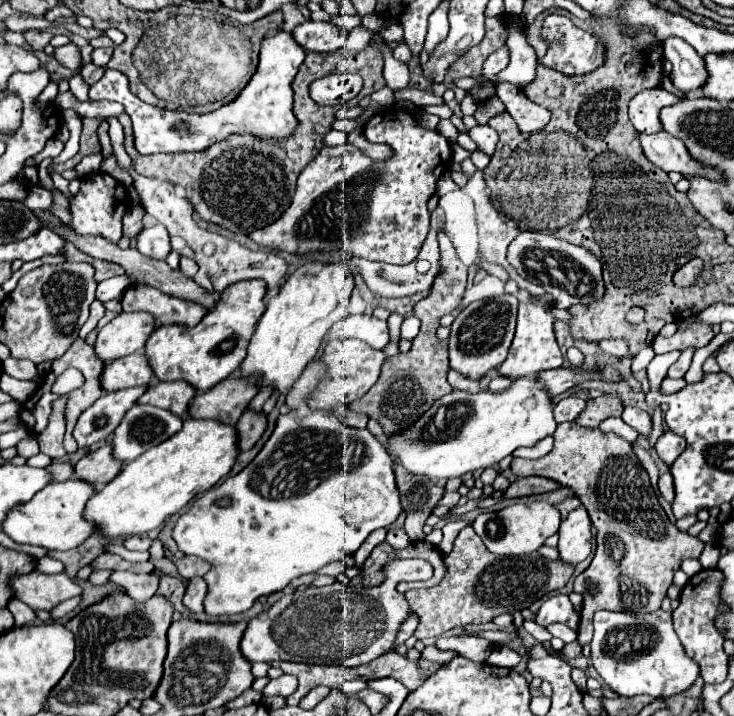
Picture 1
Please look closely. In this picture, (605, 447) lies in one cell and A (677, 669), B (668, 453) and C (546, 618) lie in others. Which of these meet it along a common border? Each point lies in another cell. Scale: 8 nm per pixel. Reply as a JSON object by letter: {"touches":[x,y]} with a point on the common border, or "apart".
{"A":{"touches":[650,611]},"B":"apart","C":{"touches":[579,621]}}

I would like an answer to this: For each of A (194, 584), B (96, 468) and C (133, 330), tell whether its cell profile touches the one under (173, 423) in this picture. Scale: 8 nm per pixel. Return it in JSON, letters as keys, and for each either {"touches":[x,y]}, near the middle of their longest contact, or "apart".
{"A":"apart","B":{"touches":[113,456]},"C":"apart"}

